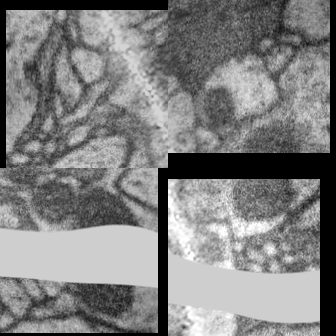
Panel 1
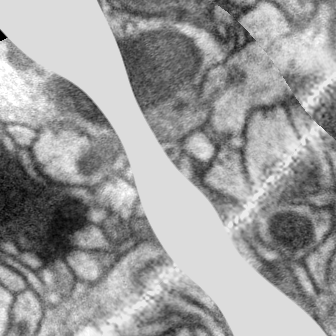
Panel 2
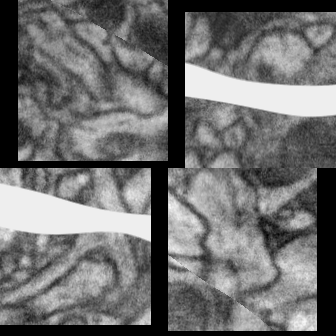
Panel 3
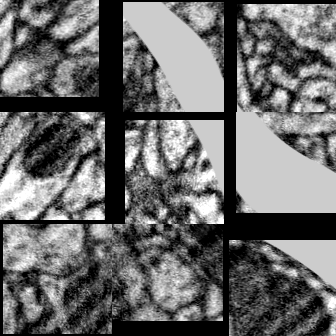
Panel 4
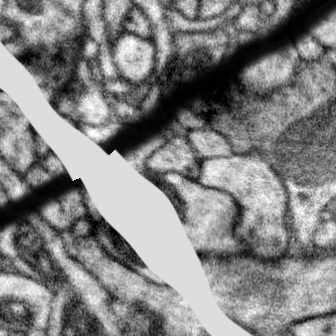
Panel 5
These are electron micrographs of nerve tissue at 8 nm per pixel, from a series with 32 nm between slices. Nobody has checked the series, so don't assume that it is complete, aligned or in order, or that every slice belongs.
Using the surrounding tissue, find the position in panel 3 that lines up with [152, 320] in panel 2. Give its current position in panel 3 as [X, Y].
[50, 247]

